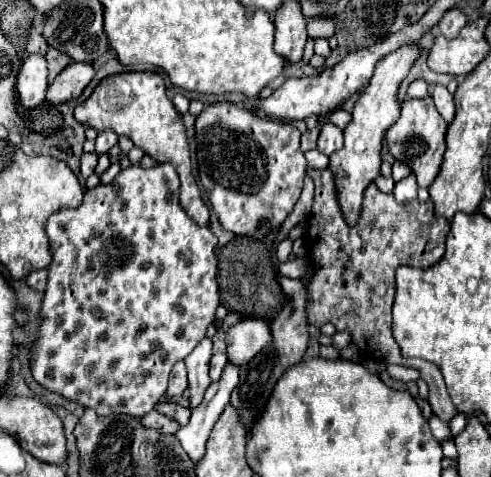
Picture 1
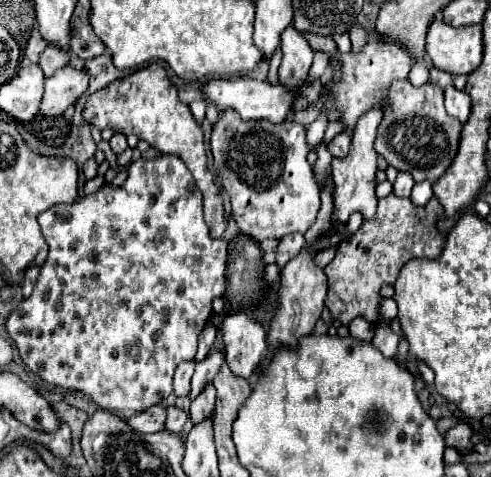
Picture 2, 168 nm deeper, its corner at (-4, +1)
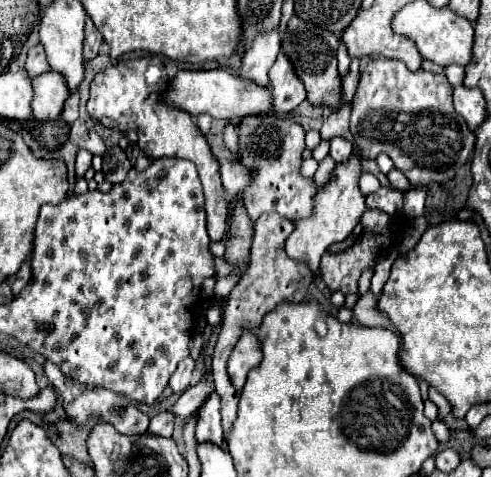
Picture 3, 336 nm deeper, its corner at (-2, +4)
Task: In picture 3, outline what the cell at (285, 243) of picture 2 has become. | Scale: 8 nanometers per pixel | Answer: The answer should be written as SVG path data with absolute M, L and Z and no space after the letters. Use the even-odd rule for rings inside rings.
M263 215L259 223L255 223L255 235L253 235L253 245L251 245L251 263L249 269L243 273L241 285L237 285L229 297L227 305L223 309L223 327L219 331L219 339L213 351L213 361L211 361L211 371L215 379L215 391L221 397L221 417L223 417L223 445L227 445L227 437L231 433L235 415L237 415L237 403L239 403L239 391L233 387L229 375L227 375L227 359L241 335L243 329L255 331L263 317L271 313L277 305L281 303L301 303L307 295L307 289L313 281L311 273L303 263L295 263L293 259L287 259L283 247L287 237L295 231L295 223L287 219L279 219L279 215Z

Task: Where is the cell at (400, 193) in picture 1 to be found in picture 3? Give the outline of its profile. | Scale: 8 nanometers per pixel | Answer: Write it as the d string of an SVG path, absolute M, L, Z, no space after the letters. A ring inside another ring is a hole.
M391 169L391 173L387 175L387 179L389 179L391 187L399 189L401 193L405 193L405 191L409 191L409 189L411 189L411 183L407 181L407 177L405 177L401 171L397 171L397 169Z

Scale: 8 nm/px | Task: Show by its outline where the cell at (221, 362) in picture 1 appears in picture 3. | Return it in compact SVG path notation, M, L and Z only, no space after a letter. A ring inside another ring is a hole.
M207 373L195 387L189 387L181 397L179 401L171 407L171 413L173 415L181 415L181 417L187 417L187 415L193 415L195 409L203 403L203 399L207 399L207 395L213 391L213 375Z

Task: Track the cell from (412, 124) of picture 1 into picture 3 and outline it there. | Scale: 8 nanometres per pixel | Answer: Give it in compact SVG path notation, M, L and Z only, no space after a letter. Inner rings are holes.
M379 57L361 73L351 109L351 133L357 151L365 159L375 159L379 153L389 155L395 169L403 171L413 185L453 179L475 145L473 131L451 107L451 85L445 75L433 75L423 69L411 73L403 63Z

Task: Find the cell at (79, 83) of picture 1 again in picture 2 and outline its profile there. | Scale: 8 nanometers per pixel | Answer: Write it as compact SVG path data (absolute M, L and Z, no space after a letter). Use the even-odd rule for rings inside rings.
M71 66L59 68L51 78L45 80L45 92L39 112L47 118L61 116L87 90L87 84L89 76L85 70L75 70Z

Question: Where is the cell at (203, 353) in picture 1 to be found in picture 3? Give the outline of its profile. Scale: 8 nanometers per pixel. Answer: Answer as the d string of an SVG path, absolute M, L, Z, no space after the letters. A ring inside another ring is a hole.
M213 391L205 403L199 407L195 437L199 443L211 441L221 445L223 443L223 429L221 429L221 415L219 415L219 395Z

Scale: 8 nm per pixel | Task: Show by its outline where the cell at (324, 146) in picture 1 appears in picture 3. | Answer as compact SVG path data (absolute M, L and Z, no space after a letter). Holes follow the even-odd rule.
M331 139L331 157L337 161L337 163L343 163L349 159L349 155L353 153L353 145L347 141L347 139Z

